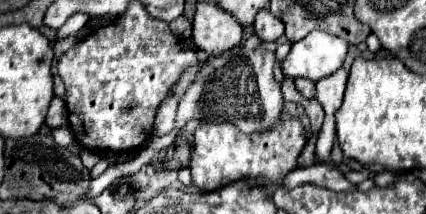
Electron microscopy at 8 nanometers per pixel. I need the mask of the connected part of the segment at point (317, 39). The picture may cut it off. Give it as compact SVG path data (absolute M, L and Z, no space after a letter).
M312 31L308 37L294 43L290 53L284 57L284 77L320 81L342 67L346 51L348 43L344 39L324 31Z

